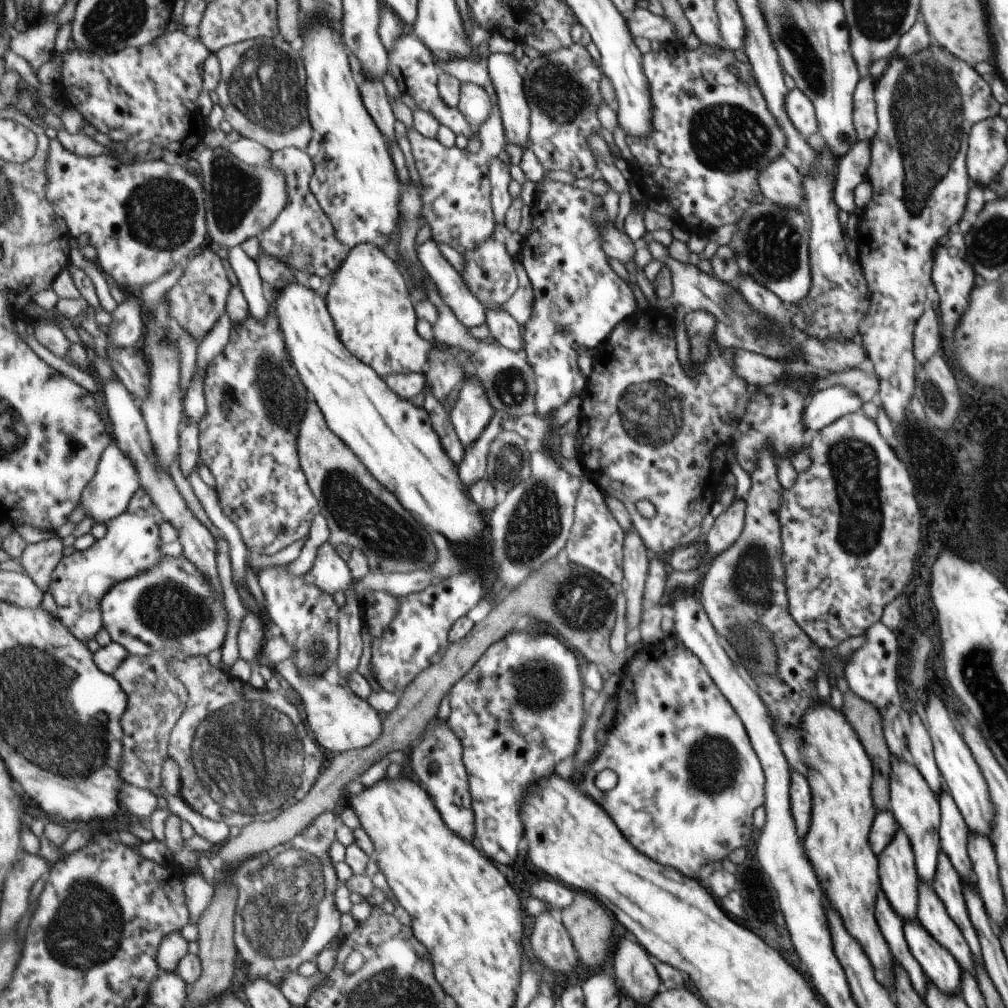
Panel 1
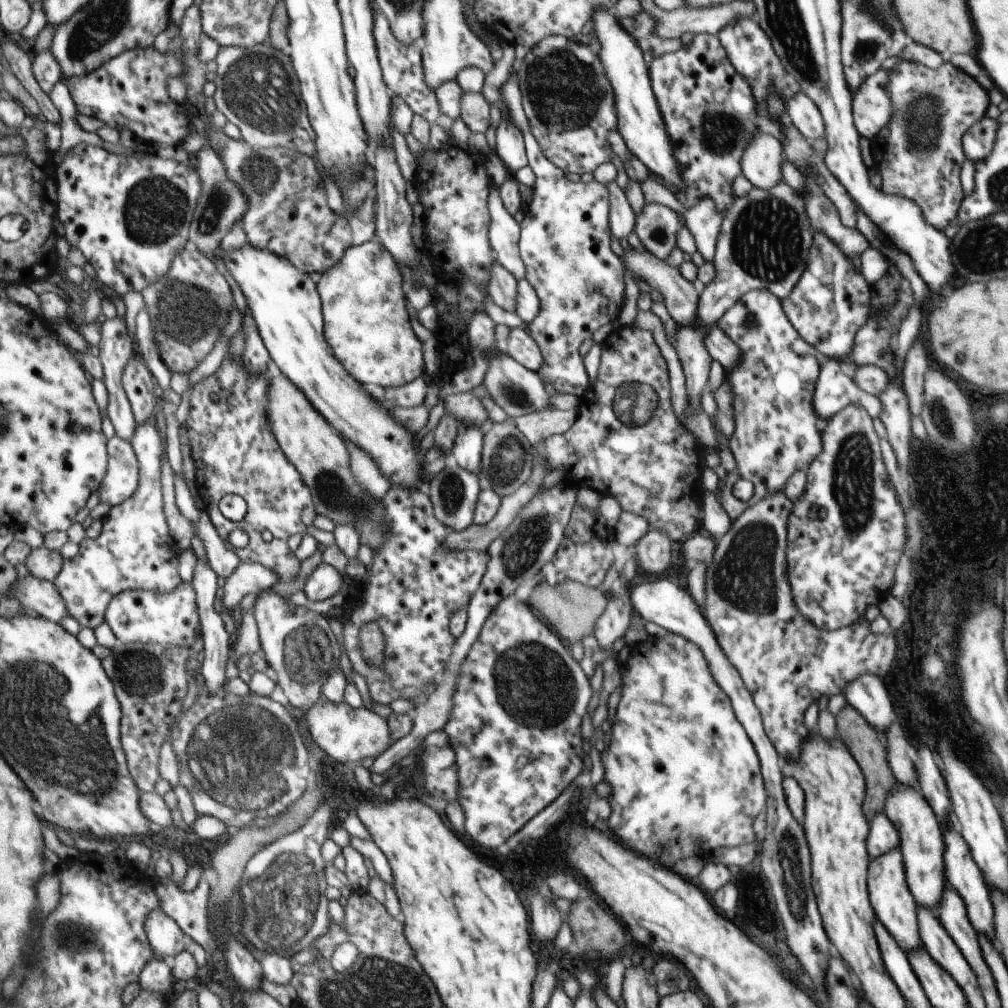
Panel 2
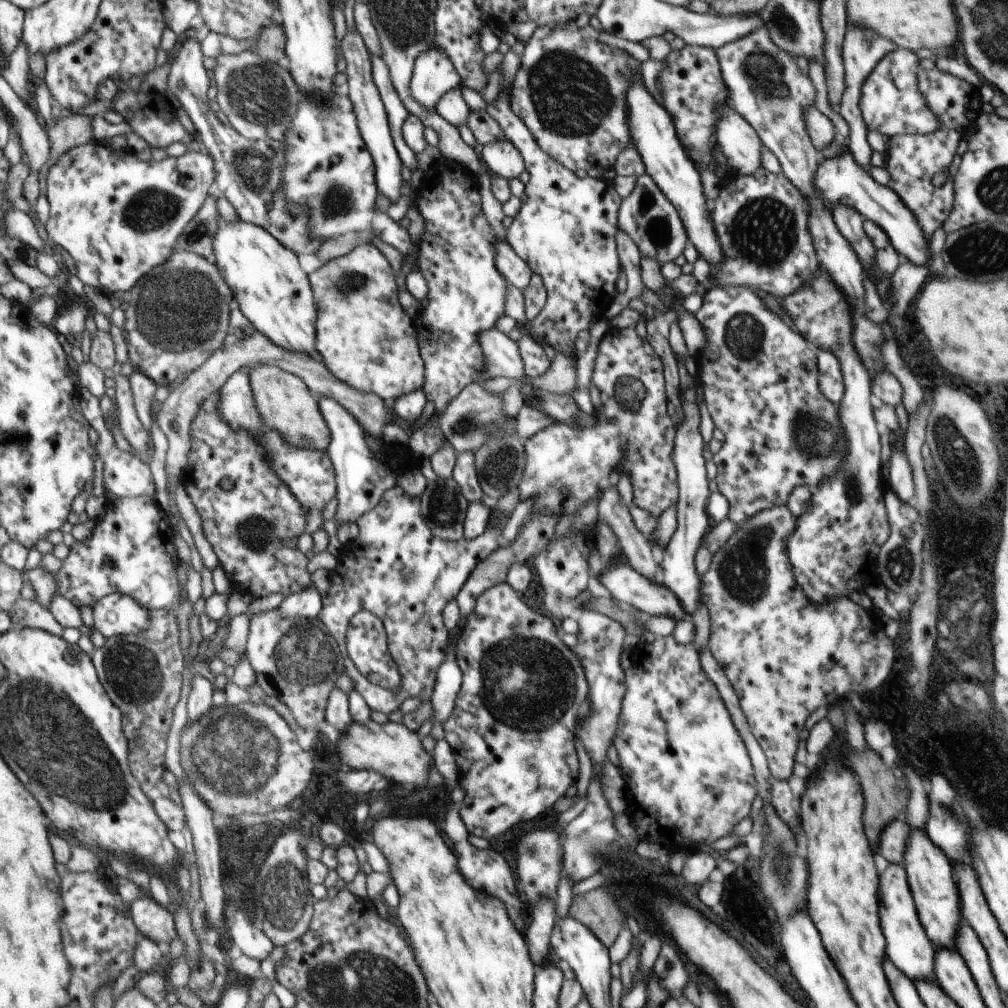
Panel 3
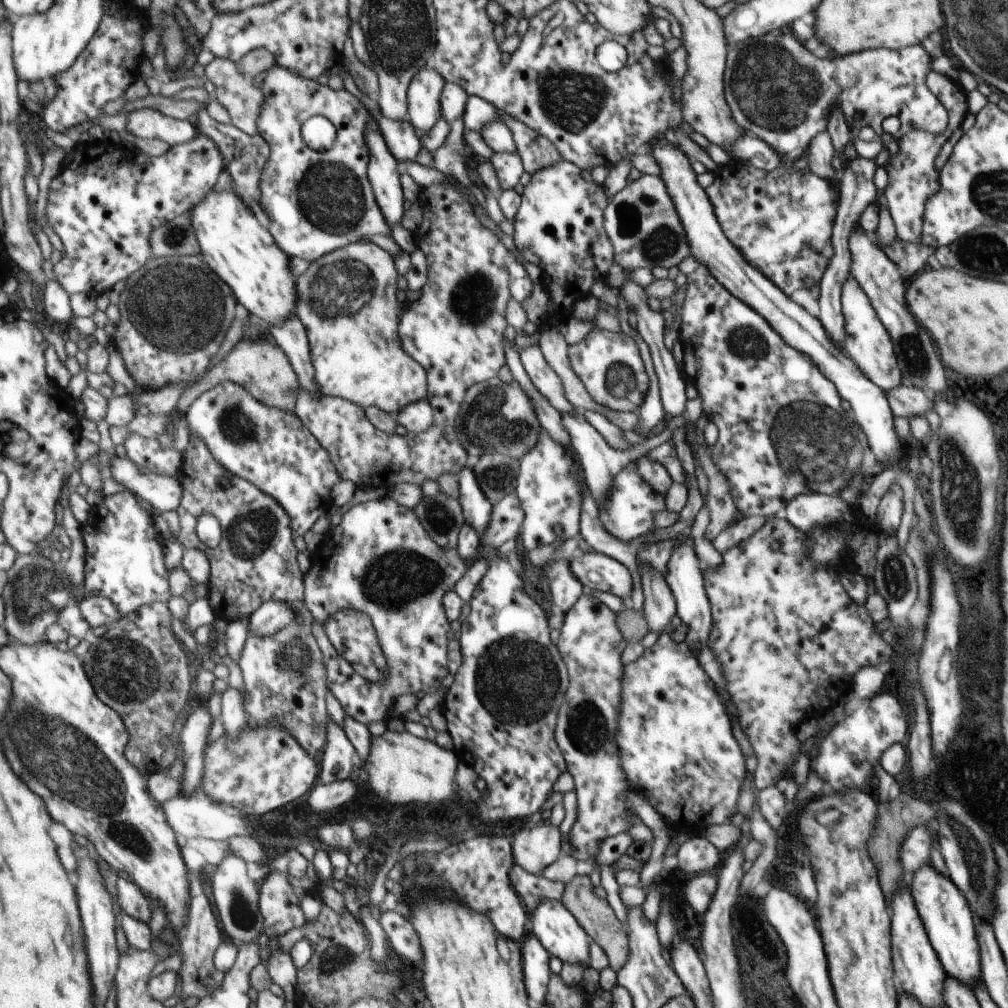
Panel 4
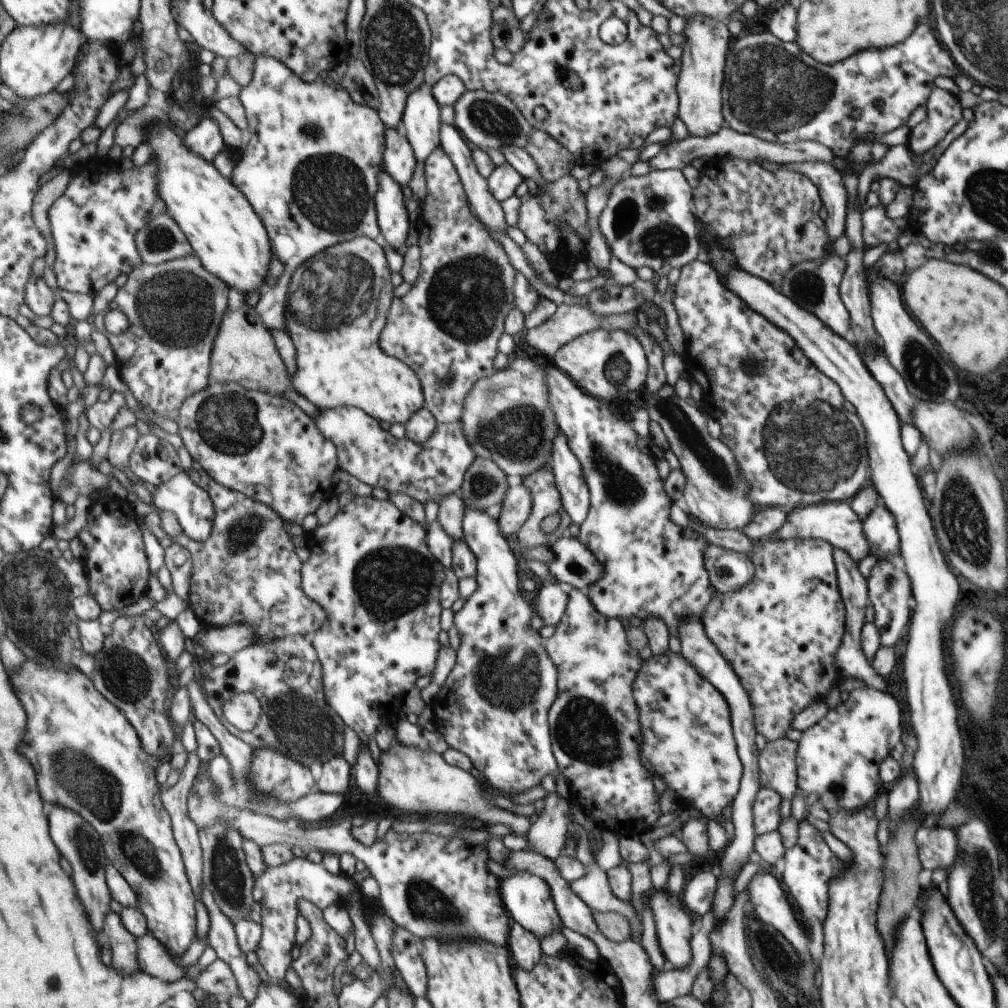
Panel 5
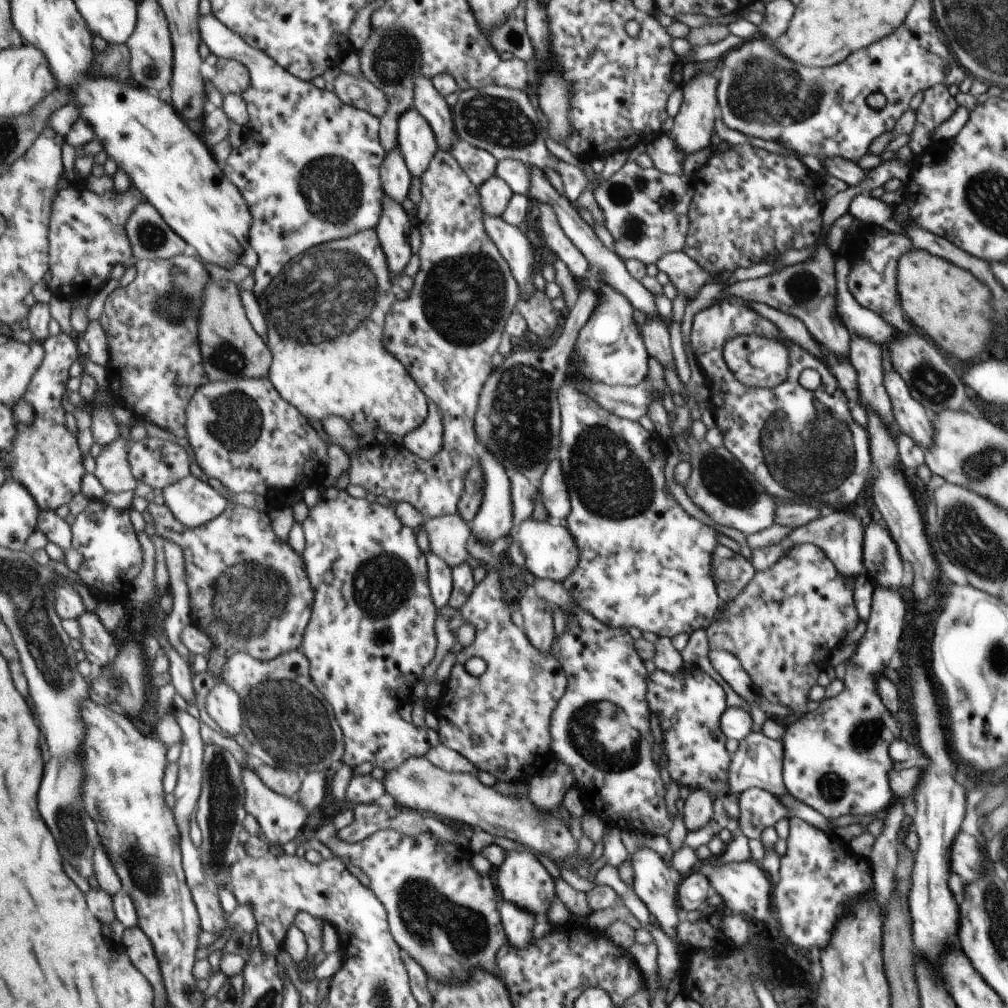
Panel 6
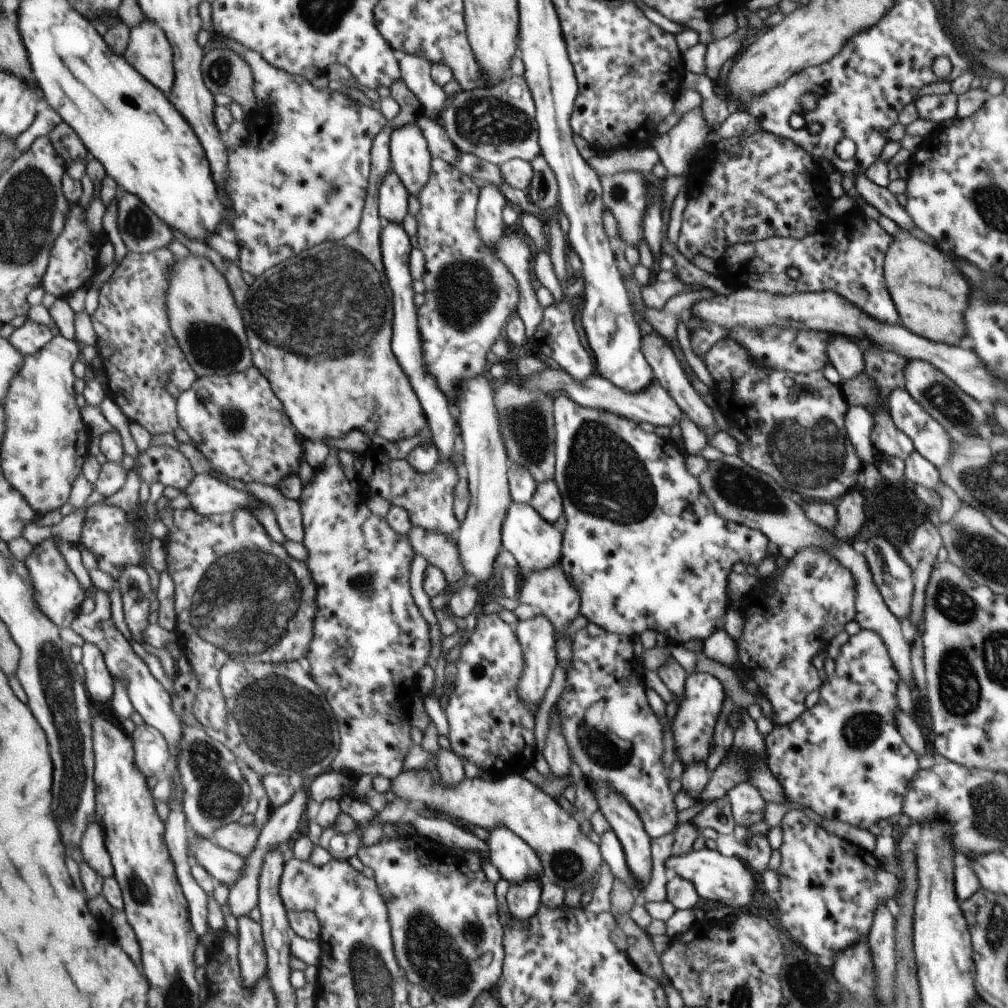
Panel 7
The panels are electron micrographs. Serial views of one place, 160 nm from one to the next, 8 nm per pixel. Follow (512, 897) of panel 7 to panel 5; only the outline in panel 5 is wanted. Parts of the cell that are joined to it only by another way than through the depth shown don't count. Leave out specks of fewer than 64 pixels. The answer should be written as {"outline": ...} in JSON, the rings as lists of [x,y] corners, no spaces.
{"outline":[[[515,922],[506,946],[512,952],[514,964],[519,969],[530,971],[540,961],[542,950],[539,940]]]}

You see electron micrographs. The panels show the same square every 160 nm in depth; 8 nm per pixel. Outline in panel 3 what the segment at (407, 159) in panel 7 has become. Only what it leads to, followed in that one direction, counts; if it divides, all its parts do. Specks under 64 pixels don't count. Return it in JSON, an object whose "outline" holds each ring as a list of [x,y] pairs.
{"outline":[[[435,46],[429,51],[421,54],[416,60],[416,66],[412,76],[412,95],[416,101],[422,104],[422,107],[436,110],[437,103],[440,102],[442,96],[447,94],[449,90],[459,86],[460,75],[451,60],[451,57]]]}

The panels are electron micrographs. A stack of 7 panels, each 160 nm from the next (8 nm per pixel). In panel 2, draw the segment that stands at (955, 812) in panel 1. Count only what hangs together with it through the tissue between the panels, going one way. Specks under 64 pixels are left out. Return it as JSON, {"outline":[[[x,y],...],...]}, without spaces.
{"outline":[[[950,819],[947,820],[945,824],[940,824],[940,826],[944,844],[944,865],[945,870],[948,872],[949,886],[962,898],[967,918],[977,934],[981,933],[987,935],[993,940],[993,911],[987,884],[986,882],[983,882],[983,876],[981,876],[981,872],[979,872],[977,865],[973,862],[969,847],[966,845],[963,837],[959,834],[956,823]]]}

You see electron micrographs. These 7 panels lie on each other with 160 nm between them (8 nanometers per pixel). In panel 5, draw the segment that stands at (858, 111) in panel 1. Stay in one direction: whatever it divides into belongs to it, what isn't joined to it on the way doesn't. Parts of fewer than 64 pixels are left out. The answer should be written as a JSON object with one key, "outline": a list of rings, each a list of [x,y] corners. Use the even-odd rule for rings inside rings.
{"outline":[[[924,22],[918,24],[911,35],[901,43],[884,49],[868,48],[848,56],[839,63],[824,65],[805,56],[795,41],[782,41],[768,30],[755,33],[740,33],[728,46],[721,83],[721,114],[729,128],[740,133],[771,141],[789,143],[797,140],[825,142],[834,156],[847,158],[855,142],[866,134],[882,136],[905,120],[917,106],[925,105],[931,94],[933,80],[937,76],[953,74],[949,54],[939,46],[935,36]],[[853,108],[861,112],[859,118],[849,116]]]}

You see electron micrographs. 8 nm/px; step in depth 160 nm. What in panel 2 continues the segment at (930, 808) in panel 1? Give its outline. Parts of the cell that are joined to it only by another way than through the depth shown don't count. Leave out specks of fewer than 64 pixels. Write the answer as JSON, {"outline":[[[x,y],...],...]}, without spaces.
{"outline":[[[897,783],[884,800],[884,815],[897,829],[898,848],[903,853],[904,868],[907,870],[909,892],[917,906],[936,910],[936,904],[943,898],[943,865],[941,848],[944,848],[941,826],[931,805],[912,786]]]}

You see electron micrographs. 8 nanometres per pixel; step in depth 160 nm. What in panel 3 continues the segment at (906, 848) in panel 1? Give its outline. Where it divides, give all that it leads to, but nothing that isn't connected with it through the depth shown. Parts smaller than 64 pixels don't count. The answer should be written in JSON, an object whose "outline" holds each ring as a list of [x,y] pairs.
{"outline":[[[889,863],[885,867],[880,874],[880,892],[881,920],[885,920],[885,940],[889,940],[889,960],[897,964],[897,968],[901,968],[901,972],[905,972],[905,976],[914,982],[934,980],[934,946],[920,925],[904,865]]]}

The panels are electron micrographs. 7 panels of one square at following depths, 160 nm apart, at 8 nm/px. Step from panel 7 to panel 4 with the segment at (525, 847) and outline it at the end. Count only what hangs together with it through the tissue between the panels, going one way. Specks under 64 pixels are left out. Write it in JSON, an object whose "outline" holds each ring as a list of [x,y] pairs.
{"outline":[[[541,900],[530,913],[530,933],[541,943],[541,946],[551,957],[558,958],[562,963],[581,965],[583,969],[590,968],[588,933],[581,928],[576,917],[572,915],[559,901]]]}

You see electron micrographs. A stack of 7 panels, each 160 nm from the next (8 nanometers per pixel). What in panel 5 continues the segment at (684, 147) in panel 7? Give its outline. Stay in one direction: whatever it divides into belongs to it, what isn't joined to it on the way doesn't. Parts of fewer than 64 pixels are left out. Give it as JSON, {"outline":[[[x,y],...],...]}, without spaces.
{"outline":[[[695,15],[686,18],[685,26],[681,32],[684,41],[681,44],[679,86],[679,116],[678,118],[686,126],[691,137],[706,137],[715,134],[724,124],[721,114],[721,83],[724,69],[725,55],[732,40],[732,36],[726,27],[726,22],[715,20],[703,15]]]}

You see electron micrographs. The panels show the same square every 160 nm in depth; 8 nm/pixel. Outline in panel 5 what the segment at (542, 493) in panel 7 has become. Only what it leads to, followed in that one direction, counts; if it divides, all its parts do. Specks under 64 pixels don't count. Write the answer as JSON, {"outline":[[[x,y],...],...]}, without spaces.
{"outline":[[[558,428],[551,446],[550,469],[563,510],[569,515],[571,523],[579,525],[586,517],[590,505],[581,465],[574,452],[571,452],[567,438]]]}

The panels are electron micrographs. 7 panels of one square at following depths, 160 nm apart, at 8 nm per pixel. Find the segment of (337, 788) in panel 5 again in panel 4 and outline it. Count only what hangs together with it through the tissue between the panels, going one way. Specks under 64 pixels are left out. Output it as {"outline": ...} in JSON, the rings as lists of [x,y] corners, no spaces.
{"outline":[[[331,719],[328,724],[328,744],[322,754],[321,778],[323,783],[349,779],[355,772],[357,749],[346,730]]]}

